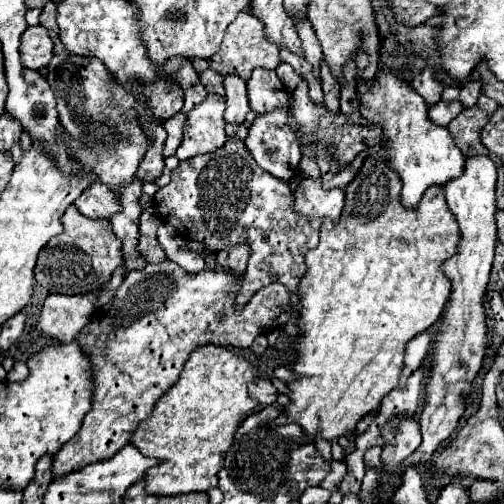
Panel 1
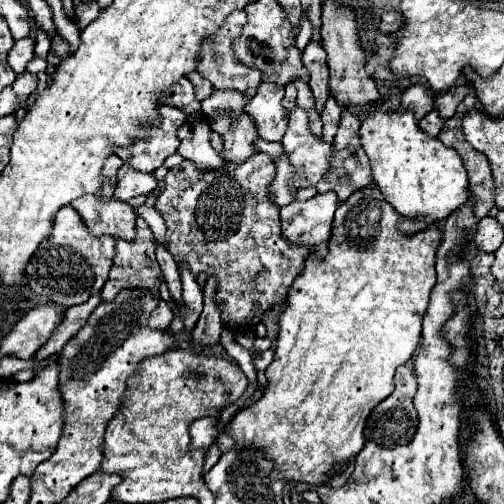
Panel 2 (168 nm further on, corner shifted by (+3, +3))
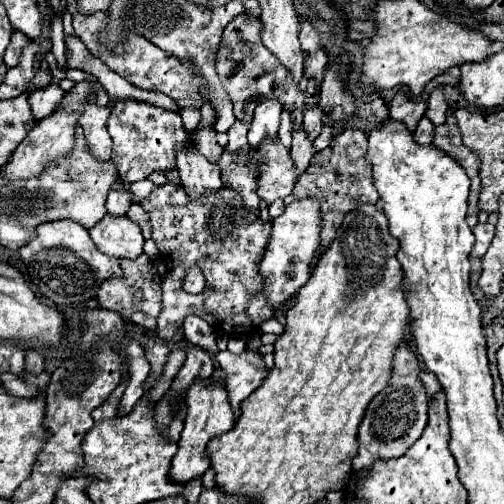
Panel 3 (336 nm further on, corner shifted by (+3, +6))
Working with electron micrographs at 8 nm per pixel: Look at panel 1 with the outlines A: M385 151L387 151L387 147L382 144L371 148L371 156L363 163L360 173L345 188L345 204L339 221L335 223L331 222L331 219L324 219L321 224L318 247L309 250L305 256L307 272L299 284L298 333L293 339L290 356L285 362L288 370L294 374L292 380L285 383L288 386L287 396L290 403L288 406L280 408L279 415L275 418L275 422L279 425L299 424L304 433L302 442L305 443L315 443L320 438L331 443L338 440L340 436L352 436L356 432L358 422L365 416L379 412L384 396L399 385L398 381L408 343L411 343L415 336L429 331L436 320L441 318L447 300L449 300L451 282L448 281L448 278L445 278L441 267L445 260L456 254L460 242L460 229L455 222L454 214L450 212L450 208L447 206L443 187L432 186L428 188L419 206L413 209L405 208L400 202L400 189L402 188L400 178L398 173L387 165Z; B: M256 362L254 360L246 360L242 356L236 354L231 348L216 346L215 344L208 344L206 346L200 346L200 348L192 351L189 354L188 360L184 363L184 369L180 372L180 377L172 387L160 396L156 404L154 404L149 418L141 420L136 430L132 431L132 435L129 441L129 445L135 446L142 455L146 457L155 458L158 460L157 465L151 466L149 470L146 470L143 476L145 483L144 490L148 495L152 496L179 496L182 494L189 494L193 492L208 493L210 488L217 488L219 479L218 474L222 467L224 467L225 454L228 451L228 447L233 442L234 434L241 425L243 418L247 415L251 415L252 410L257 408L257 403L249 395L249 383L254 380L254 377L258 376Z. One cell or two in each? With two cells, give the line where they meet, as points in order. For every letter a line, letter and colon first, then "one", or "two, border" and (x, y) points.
A: one
B: one

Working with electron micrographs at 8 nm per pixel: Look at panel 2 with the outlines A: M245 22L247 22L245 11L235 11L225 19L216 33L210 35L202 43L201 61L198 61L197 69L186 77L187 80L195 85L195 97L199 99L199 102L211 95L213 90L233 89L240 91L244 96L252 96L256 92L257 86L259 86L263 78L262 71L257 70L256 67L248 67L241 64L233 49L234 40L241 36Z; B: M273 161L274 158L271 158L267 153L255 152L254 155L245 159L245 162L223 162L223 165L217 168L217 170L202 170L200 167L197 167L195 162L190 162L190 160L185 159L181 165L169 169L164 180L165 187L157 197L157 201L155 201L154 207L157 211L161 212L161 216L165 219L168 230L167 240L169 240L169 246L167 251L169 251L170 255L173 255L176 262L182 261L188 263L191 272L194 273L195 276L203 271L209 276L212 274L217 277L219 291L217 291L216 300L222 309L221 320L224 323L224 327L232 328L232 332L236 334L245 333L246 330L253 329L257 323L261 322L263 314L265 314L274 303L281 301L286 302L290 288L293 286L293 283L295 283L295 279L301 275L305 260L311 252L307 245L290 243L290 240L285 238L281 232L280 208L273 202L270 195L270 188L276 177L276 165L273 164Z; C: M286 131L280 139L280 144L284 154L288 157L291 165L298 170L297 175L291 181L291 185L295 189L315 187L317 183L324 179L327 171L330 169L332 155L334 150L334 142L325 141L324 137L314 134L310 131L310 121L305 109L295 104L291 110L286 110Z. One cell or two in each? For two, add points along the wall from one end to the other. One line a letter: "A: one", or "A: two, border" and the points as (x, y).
A: two, border (196, 69), (212, 84), (211, 86), (214, 89)
B: one
C: one

